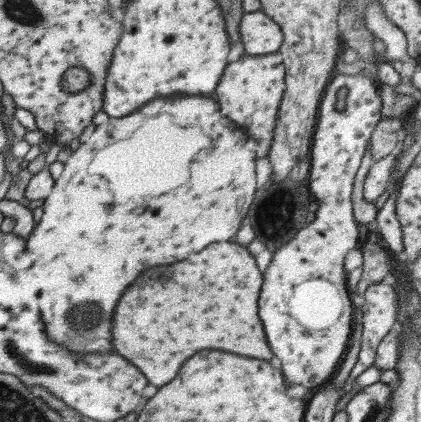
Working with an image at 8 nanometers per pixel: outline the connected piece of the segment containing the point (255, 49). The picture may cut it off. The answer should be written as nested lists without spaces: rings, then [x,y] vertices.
[[[245,12],[240,25],[241,43],[248,55],[272,54],[283,43],[280,26],[262,12]]]

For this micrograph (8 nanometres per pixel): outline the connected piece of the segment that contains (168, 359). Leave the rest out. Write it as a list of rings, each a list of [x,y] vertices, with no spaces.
[[[220,242],[204,248],[192,258],[184,262],[176,262],[172,266],[156,266],[146,270],[130,290],[120,298],[114,320],[112,320],[112,344],[114,350],[120,352],[126,360],[130,360],[154,386],[168,384],[180,370],[180,366],[198,350],[228,350],[240,356],[270,360],[272,352],[268,348],[262,322],[258,318],[258,298],[260,298],[262,274],[250,258],[248,250],[238,244]]]

